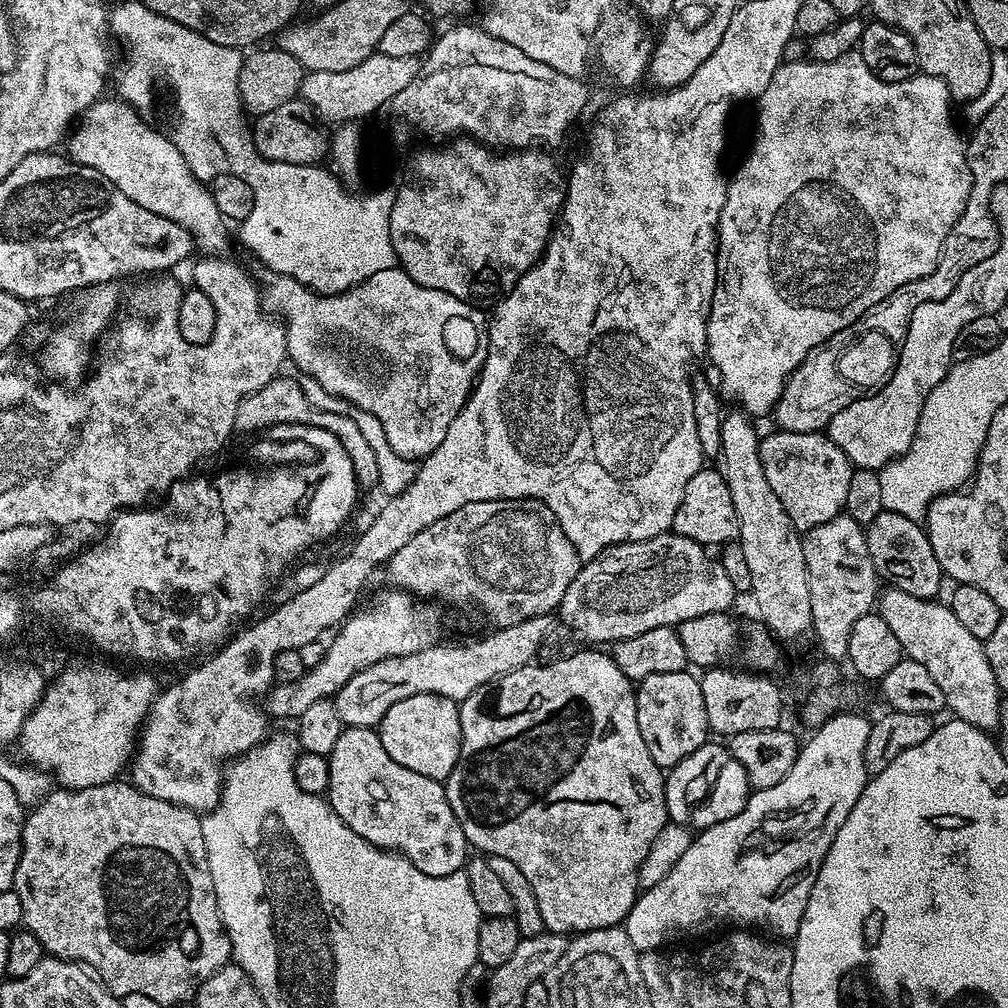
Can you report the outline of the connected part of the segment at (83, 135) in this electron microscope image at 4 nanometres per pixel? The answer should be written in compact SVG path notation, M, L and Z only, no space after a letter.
M119 98L95 100L84 111L84 115L79 117L75 127L71 129L66 140L66 145L68 144L66 155L68 159L82 166L90 166L98 170L101 181L108 183L109 180L113 184L111 187L121 192L132 204L137 204L142 210L153 212L162 218L170 218L170 222L176 222L178 226L185 228L192 236L192 243L197 253L200 252L208 258L223 257L227 253L224 251L228 248L229 225L218 212L211 191L188 169L188 163L176 149L176 143L165 133L163 136L162 133L155 132L144 120L147 119L137 112L127 100Z

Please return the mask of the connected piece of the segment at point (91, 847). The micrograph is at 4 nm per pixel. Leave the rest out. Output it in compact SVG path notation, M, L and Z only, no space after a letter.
M115 779L109 784L99 784L89 788L49 791L25 815L14 885L14 891L22 902L24 915L22 924L27 931L34 934L34 938L38 938L38 942L44 947L49 957L57 960L71 960L81 966L87 966L114 996L123 998L130 994L146 994L146 998L154 998L154 1002L162 1006L180 1004L183 1000L191 1001L196 991L202 986L202 982L206 982L206 978L210 978L219 968L229 963L232 955L228 934L224 931L224 924L220 920L218 902L214 894L214 882L210 878L207 867L201 861L199 864L192 857L206 857L206 842L202 838L200 825L201 817L188 808L171 804L162 798L154 798L145 792L139 792L135 784L131 782L120 783L119 779Z

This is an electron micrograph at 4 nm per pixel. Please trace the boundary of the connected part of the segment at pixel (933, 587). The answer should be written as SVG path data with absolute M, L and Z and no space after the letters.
M883 510L873 521L866 525L864 537L868 543L868 553L872 559L872 565L876 567L877 577L885 585L897 588L906 594L912 594L914 598L922 598L923 600L930 600L941 595L939 593L940 580L942 581L940 563L938 558L934 558L934 550L928 541L927 531L917 521L906 518L897 512Z

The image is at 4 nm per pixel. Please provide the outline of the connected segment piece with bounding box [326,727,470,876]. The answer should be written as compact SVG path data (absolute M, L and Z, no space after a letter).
M345 727L340 733L338 742L334 742L334 750L328 756L330 766L330 786L326 799L332 808L366 842L375 848L391 850L408 859L409 865L422 874L445 876L461 871L470 856L470 845L466 834L462 834L462 826L458 818L454 818L454 810L448 805L448 793L445 785L438 780L426 778L426 774L414 774L414 770L406 770L406 766L398 766L390 754L386 754L386 746L382 746L382 738L376 728Z

